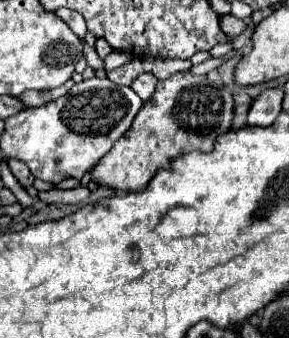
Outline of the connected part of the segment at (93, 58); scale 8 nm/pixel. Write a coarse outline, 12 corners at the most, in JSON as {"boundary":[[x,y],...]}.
{"boundary":[[84,39],[82,54],[88,66],[95,71],[104,69],[104,61],[98,57]]}

